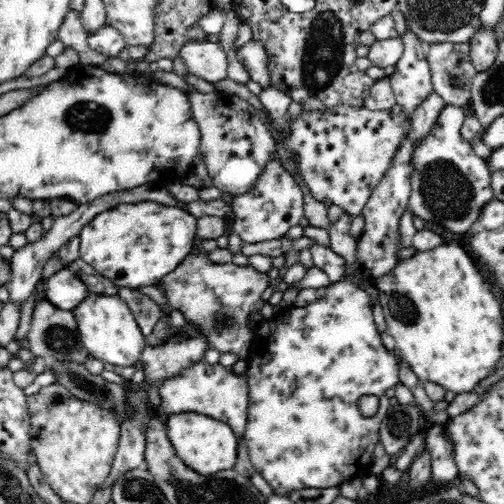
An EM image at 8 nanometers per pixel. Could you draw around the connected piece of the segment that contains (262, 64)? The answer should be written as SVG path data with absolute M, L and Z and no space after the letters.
M252 39L245 42L236 51L238 62L246 68L251 80L258 82L262 88L270 86L270 73L268 73L268 55L264 49L264 43Z

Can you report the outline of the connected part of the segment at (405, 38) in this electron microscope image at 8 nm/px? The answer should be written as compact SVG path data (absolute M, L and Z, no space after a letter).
M410 29L398 37L403 42L404 52L389 81L396 102L402 106L403 113L411 117L416 106L435 92L426 58L428 44L413 36Z

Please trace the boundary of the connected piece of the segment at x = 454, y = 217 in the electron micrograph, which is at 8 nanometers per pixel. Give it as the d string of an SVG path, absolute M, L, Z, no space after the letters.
M446 105L438 115L428 136L424 136L422 140L413 140L414 152L412 152L412 160L410 160L414 165L414 172L410 176L411 192L408 210L412 215L425 222L438 224L457 236L464 236L466 232L471 230L474 222L478 222L482 208L495 197L491 187L491 172L488 163L484 157L474 153L469 141L461 137L460 129L465 118L466 112L463 107Z

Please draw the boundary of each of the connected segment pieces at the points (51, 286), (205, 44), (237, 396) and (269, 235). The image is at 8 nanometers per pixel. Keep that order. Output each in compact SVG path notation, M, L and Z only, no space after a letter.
M64 268L46 280L44 298L62 310L74 311L90 294L78 274Z
M189 40L180 49L179 55L189 72L210 83L226 79L228 58L219 43L208 40Z
M196 362L188 368L184 368L178 376L166 378L162 386L158 388L160 393L160 407L158 415L166 418L171 414L194 411L216 420L224 421L236 433L242 437L247 425L247 408L249 401L249 386L247 375L237 375L231 366L222 366L219 362L215 364Z
M276 159L264 167L260 178L250 192L235 195L231 202L232 230L242 239L243 244L256 244L283 238L290 227L300 225L300 221L304 218L302 189L283 164Z

